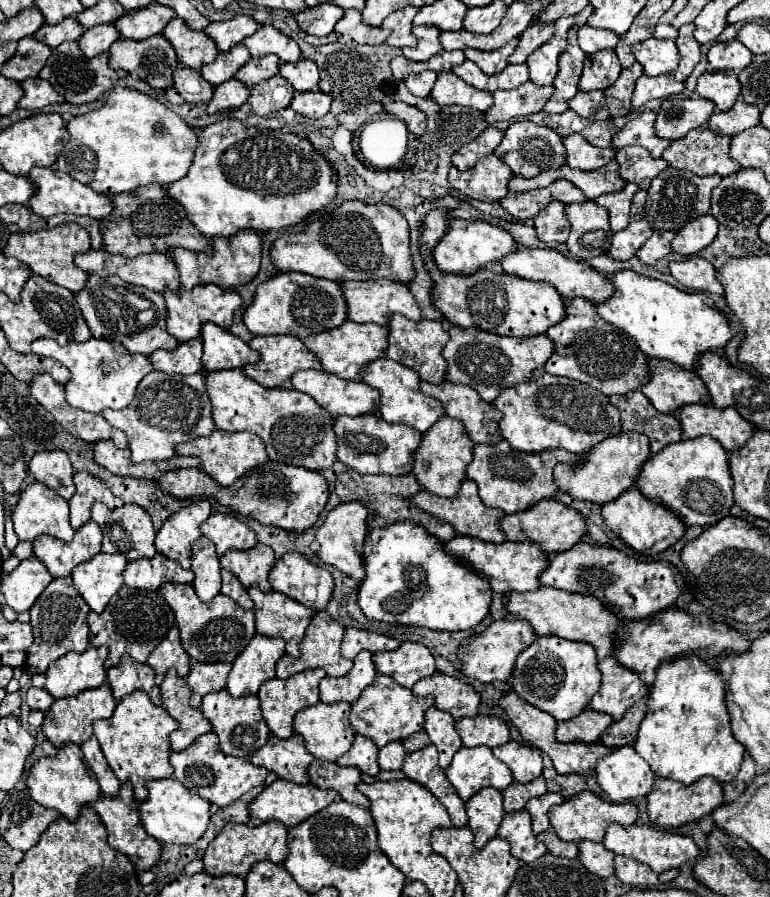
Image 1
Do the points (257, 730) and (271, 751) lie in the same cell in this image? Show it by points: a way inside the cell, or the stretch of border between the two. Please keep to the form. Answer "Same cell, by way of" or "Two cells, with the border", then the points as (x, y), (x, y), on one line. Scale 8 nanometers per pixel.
Two cells, with the border (249, 759), (272, 736)

